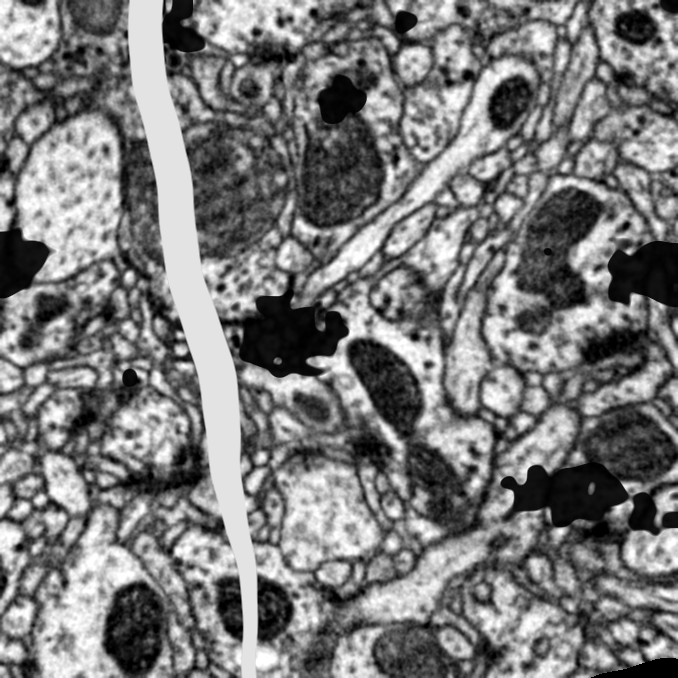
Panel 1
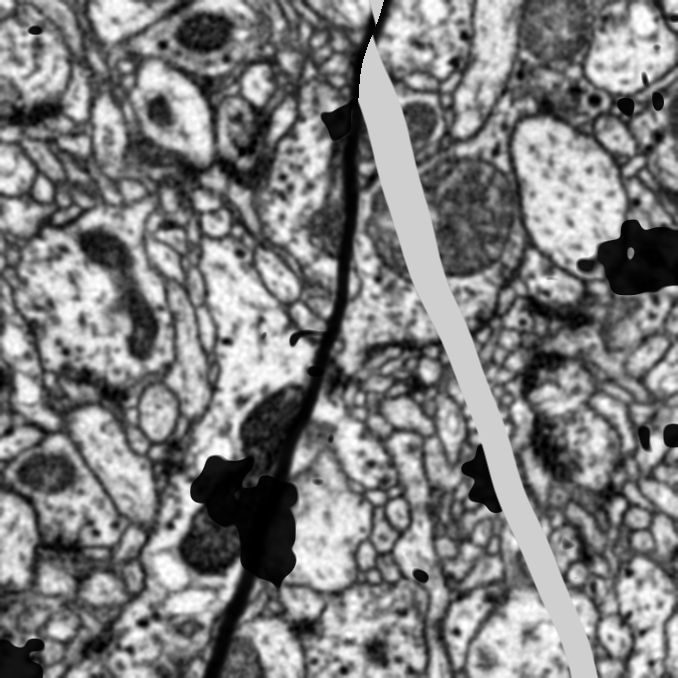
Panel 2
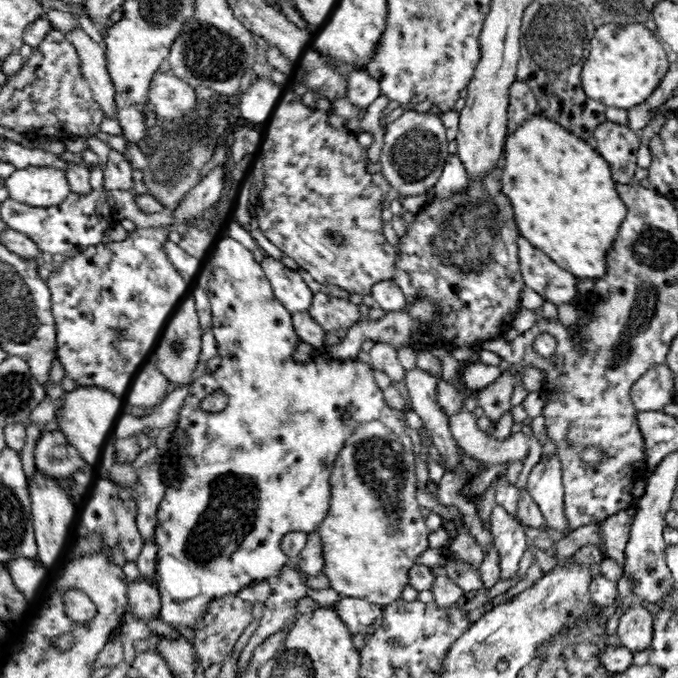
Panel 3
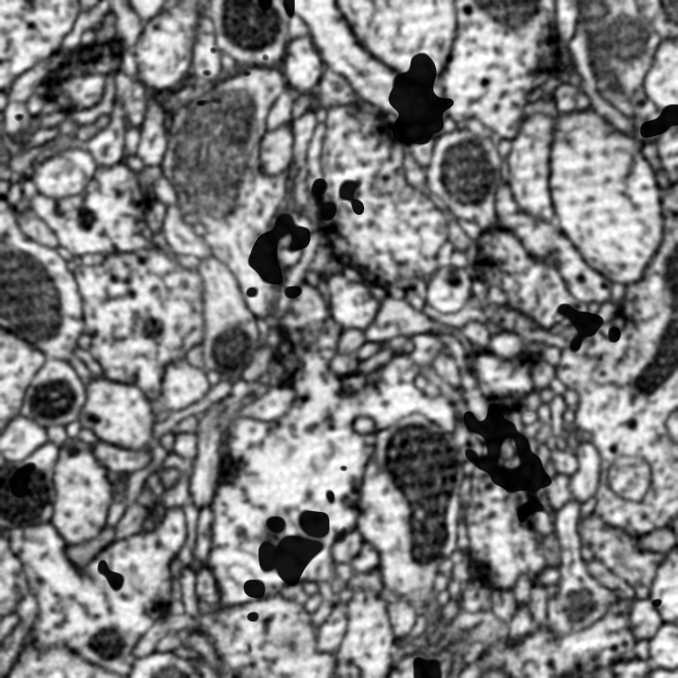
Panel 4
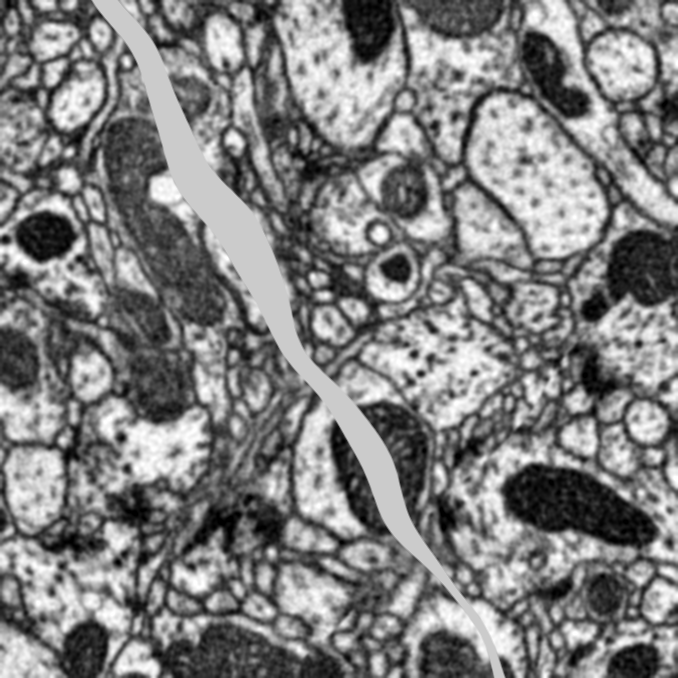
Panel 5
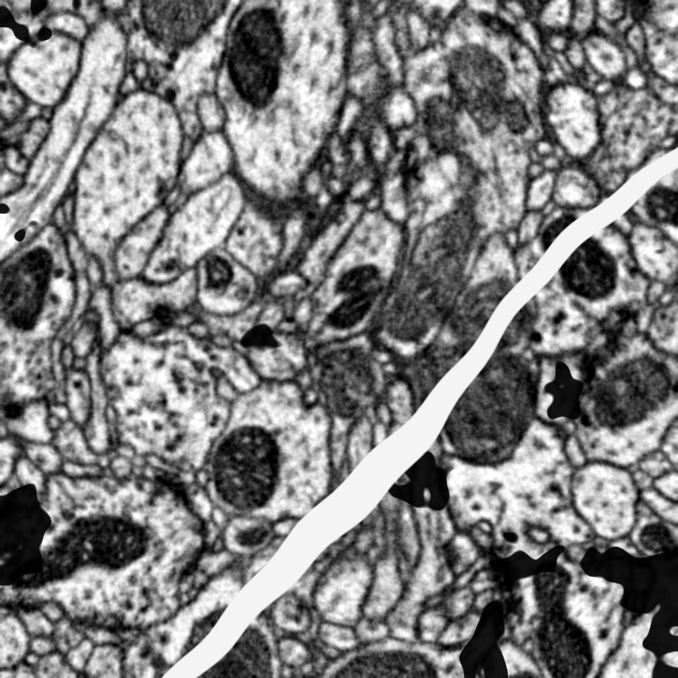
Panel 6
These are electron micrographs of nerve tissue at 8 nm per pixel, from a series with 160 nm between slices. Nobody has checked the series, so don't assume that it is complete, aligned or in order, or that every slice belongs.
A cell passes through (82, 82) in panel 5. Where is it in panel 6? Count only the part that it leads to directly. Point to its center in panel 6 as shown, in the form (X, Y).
(571, 110)

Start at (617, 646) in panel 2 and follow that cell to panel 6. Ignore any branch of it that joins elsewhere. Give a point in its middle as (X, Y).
(2, 644)

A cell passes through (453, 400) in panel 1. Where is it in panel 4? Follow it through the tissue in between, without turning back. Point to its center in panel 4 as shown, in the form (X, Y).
(231, 336)

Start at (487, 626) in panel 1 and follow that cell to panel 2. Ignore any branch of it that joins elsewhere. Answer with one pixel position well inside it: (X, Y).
(262, 458)

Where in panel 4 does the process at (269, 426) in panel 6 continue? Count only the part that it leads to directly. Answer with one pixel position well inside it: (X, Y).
(409, 498)

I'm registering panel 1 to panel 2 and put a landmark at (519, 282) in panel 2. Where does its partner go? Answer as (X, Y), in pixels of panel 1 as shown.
(129, 274)

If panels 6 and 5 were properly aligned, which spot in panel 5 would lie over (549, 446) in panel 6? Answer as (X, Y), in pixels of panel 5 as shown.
(85, 412)

